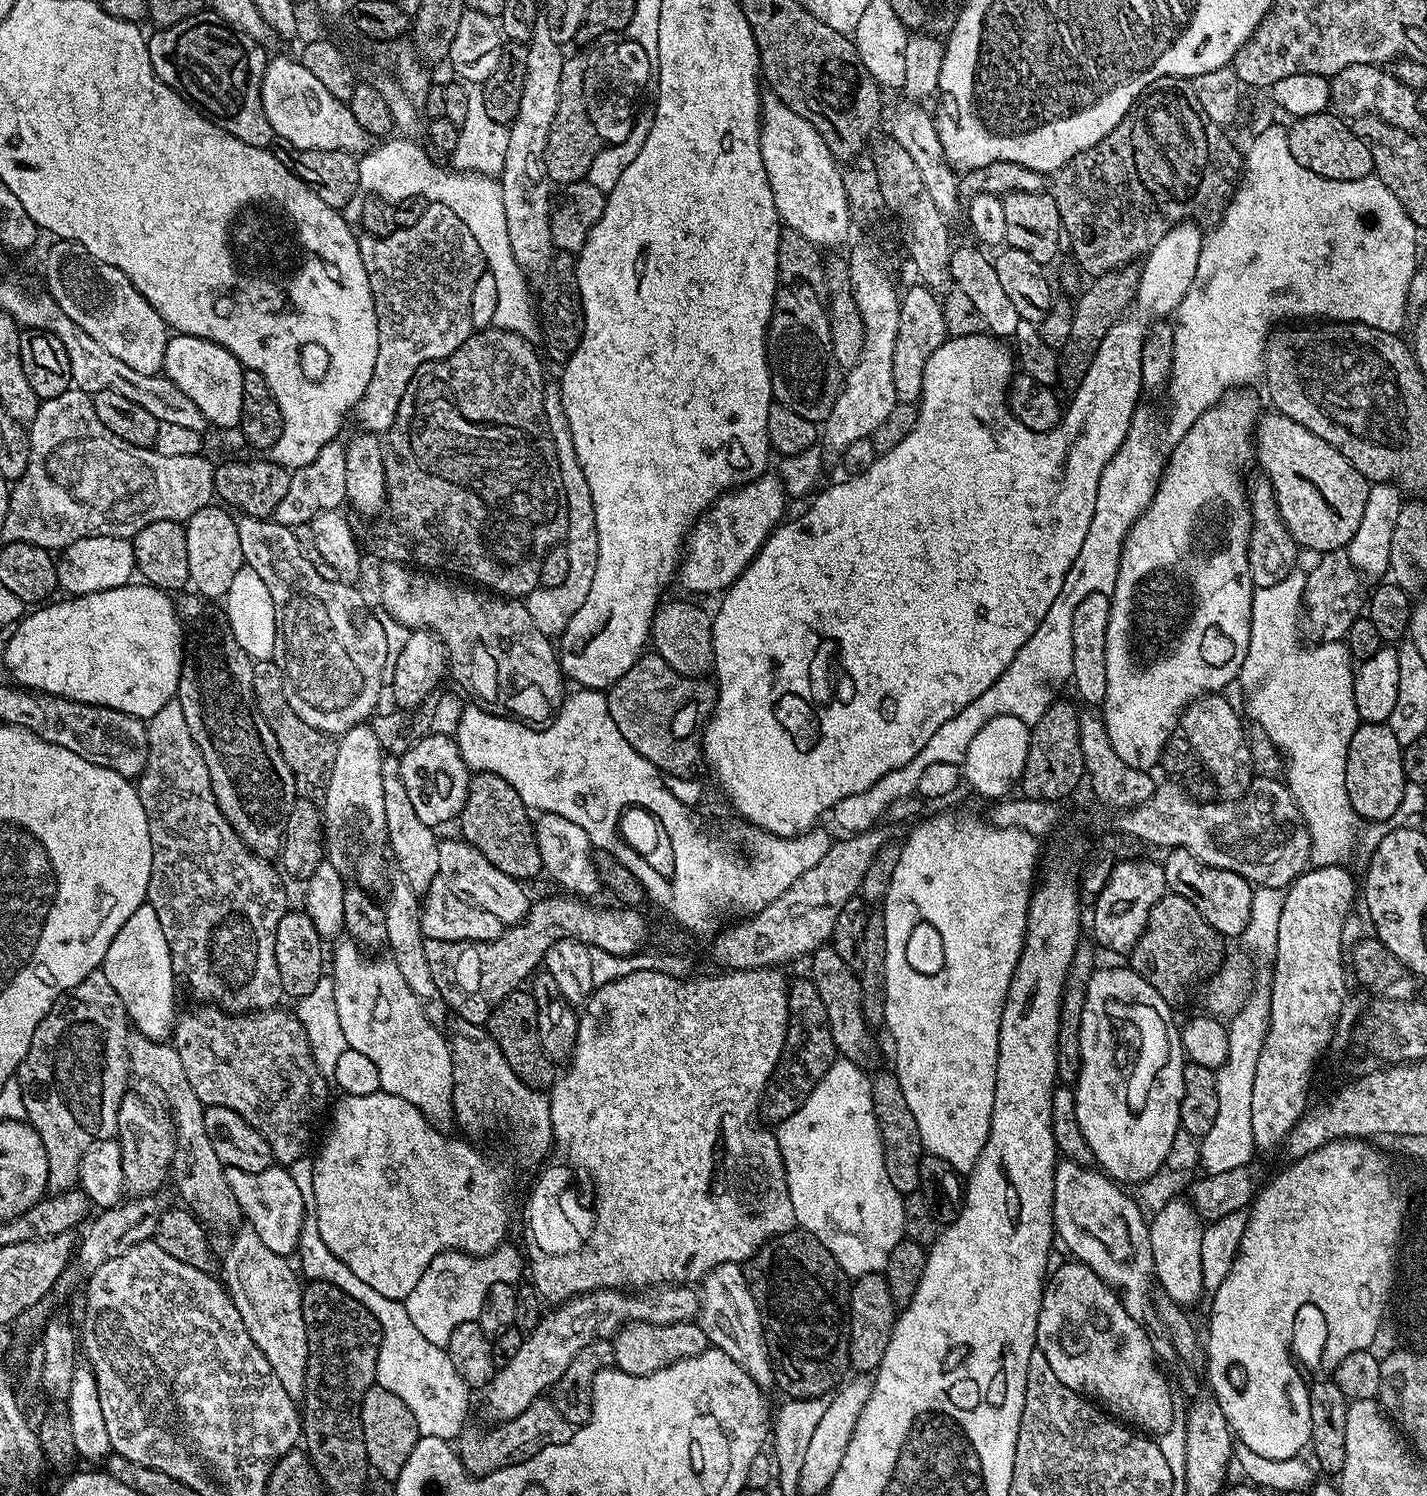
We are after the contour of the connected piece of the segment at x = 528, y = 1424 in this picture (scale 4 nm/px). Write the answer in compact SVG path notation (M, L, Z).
M548 1398L538 1399L526 1406L526 1410L522 1410L522 1414L518 1414L513 1420L505 1420L488 1427L492 1428L468 1426L458 1437L458 1455L471 1476L485 1476L506 1466L525 1464L531 1456L538 1454L546 1446L562 1446L570 1442L574 1431L573 1424L566 1422L566 1418L558 1414Z

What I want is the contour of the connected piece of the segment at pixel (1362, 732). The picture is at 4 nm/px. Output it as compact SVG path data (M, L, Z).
M1361 723L1350 738L1346 762L1346 794L1354 811L1368 822L1380 822L1394 816L1403 801L1406 781L1400 754L1402 747L1387 723Z

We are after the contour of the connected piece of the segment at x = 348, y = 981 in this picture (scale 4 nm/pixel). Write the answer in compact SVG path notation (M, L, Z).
M344 938L330 952L330 975L334 984L338 1020L349 1048L366 1054L378 1066L381 1092L406 1098L432 1124L453 1123L454 1066L449 1041L431 1024L420 999L406 986L406 978L390 958L369 954Z

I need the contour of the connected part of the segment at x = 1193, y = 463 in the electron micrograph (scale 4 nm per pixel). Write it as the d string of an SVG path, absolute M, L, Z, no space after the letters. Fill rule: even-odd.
M1241 386L1233 391L1225 392L1223 398L1214 406L1206 409L1202 415L1186 430L1186 434L1177 444L1171 445L1166 456L1164 472L1160 475L1160 484L1156 488L1150 506L1134 522L1128 536L1124 539L1120 555L1118 582L1110 593L1110 622L1106 626L1106 698L1102 705L1102 719L1106 726L1106 734L1110 738L1110 746L1114 746L1114 754L1135 768L1152 770L1159 765L1160 755L1168 739L1180 728L1180 718L1184 709L1193 700L1205 694L1216 694L1228 683L1235 681L1240 674L1240 667L1246 658L1246 650L1250 644L1250 618L1252 617L1252 593L1254 585L1248 567L1248 546L1254 531L1254 516L1248 513L1248 504L1244 501L1244 484L1240 481L1240 471L1254 460L1254 429L1262 409L1256 396L1247 387Z

